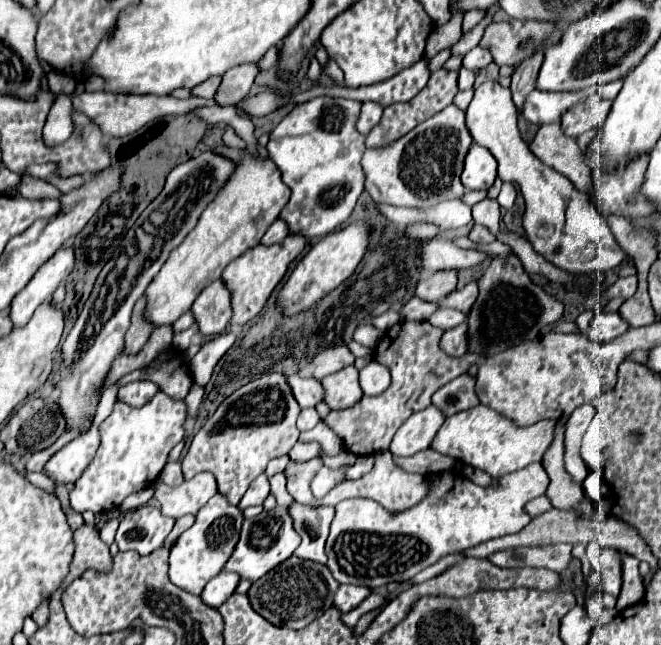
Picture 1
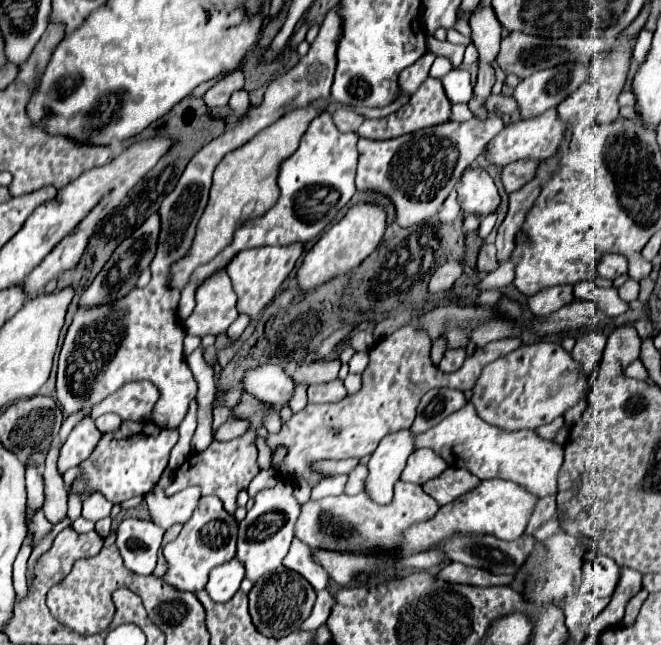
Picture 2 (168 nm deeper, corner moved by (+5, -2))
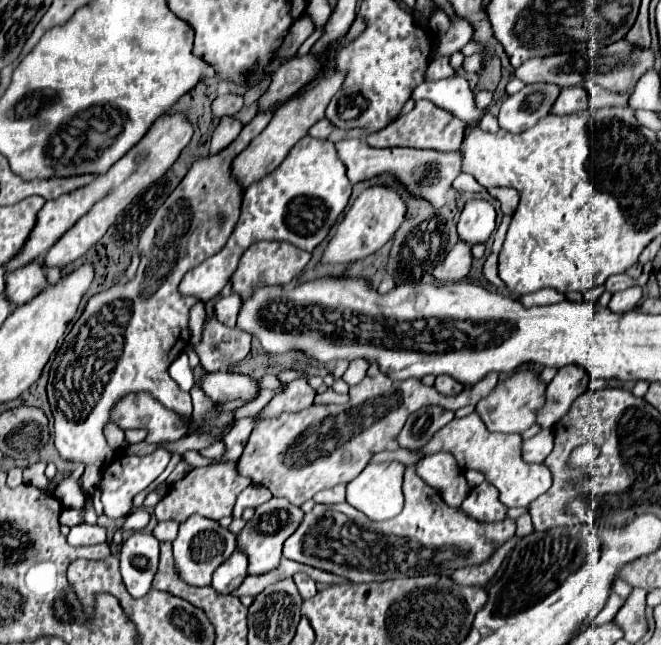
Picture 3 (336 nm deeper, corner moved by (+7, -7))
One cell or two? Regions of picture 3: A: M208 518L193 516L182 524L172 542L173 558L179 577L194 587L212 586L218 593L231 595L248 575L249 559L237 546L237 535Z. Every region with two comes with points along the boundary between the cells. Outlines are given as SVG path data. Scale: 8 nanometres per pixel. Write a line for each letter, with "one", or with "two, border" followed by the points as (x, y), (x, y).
A: two, border (236, 545), (231, 553), (215, 569), (210, 582), (211, 585)

